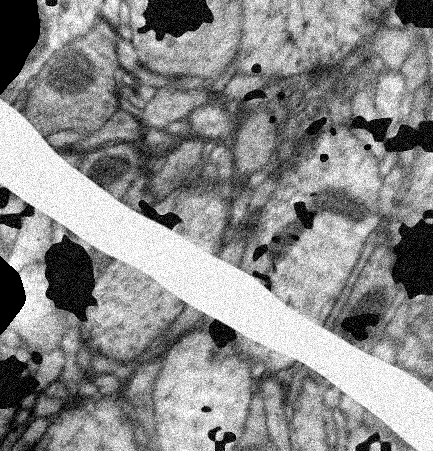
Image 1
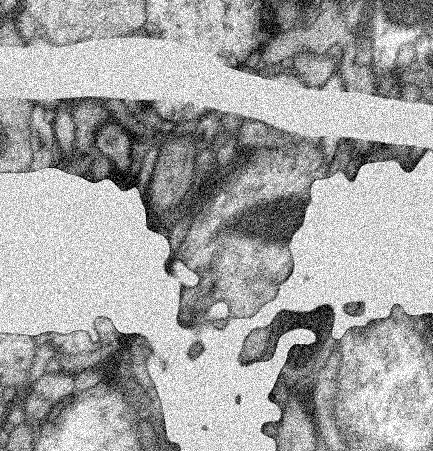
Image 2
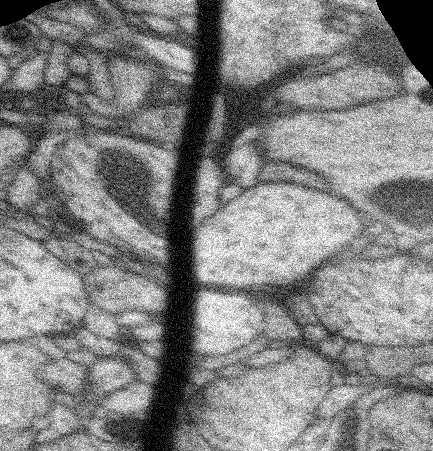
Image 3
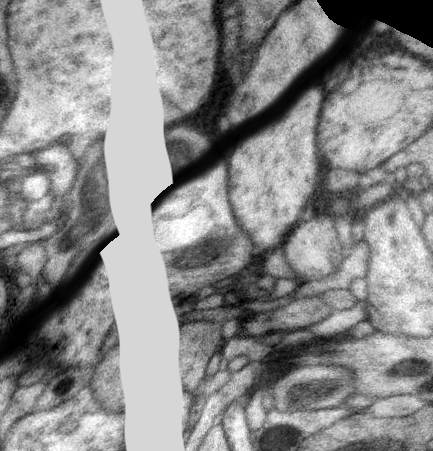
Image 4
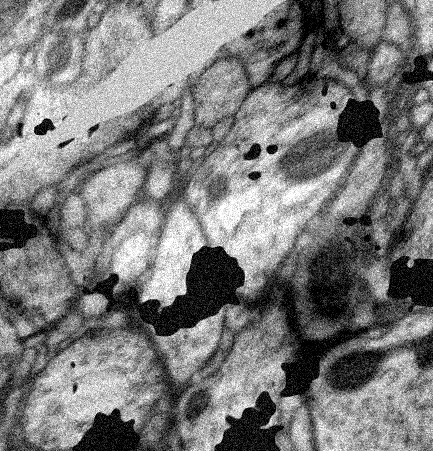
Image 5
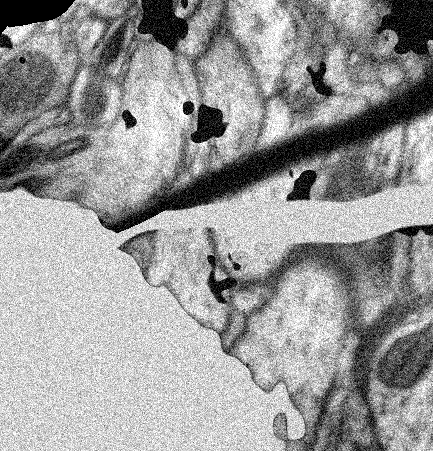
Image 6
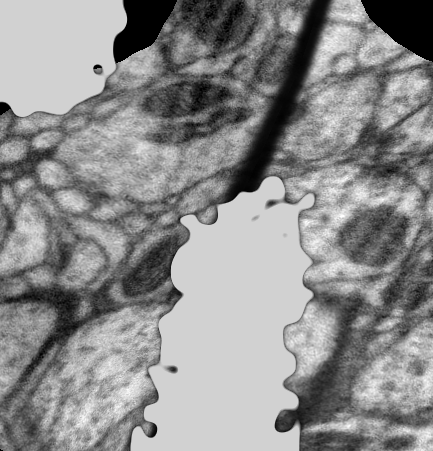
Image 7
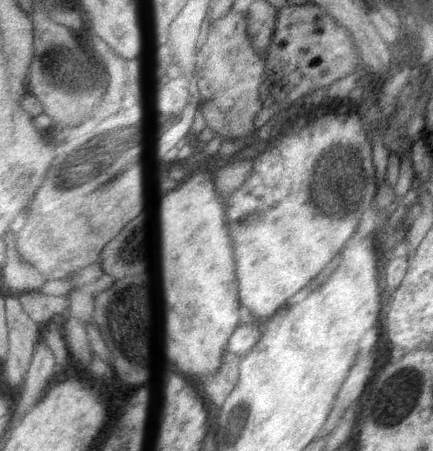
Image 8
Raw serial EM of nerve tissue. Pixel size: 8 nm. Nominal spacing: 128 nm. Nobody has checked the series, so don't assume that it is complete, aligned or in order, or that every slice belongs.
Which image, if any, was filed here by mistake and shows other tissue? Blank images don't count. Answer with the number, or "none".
none

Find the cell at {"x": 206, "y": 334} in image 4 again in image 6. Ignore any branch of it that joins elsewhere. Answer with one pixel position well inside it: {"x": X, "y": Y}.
{"x": 231, "y": 102}

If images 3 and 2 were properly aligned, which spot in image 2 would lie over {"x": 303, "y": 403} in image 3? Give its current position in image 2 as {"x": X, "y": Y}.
{"x": 1, "y": 367}

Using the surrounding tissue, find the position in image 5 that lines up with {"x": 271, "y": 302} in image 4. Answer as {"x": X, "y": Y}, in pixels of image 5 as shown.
{"x": 147, "y": 170}

